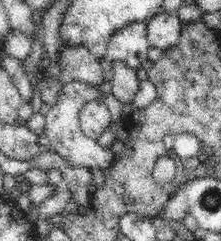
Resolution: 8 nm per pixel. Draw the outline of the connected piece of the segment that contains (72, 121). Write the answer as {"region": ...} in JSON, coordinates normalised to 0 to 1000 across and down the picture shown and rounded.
{"region":[[[330,332],[299,344],[276,365],[271,390],[258,398],[258,419],[226,444],[208,444],[199,552],[231,602],[231,618],[267,635],[312,685],[371,697],[480,697],[520,635],[489,622],[484,610],[448,602],[439,581],[385,568],[362,531],[357,477],[367,448],[403,419],[439,419],[457,402],[457,373],[443,357],[416,357],[398,344],[357,332]]]}

